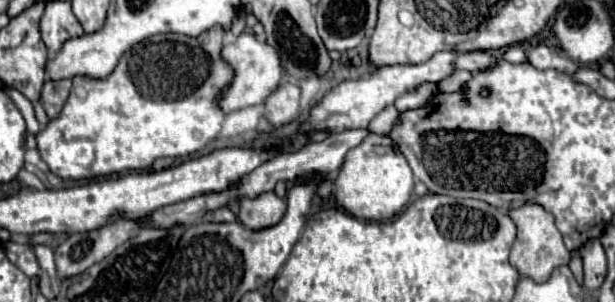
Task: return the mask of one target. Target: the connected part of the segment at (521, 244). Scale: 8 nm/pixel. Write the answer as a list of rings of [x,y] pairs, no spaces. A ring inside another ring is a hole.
[[[527,202],[521,208],[511,208],[507,214],[517,226],[517,238],[515,238],[513,246],[511,246],[509,262],[521,276],[527,276],[527,278],[531,278],[535,282],[545,282],[553,268],[569,262],[571,254],[563,244],[561,232],[555,228],[553,216],[543,206]]]

